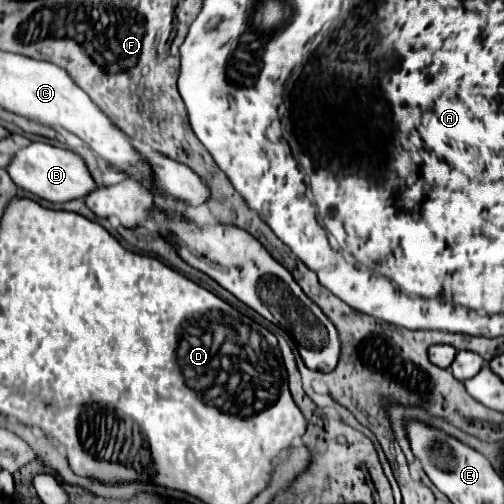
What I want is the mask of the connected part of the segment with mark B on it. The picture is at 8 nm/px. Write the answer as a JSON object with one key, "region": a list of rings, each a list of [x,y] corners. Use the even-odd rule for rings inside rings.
{"region":[[[32,143],[30,147],[20,149],[20,153],[8,165],[8,173],[18,187],[32,191],[34,195],[52,203],[84,199],[86,193],[92,193],[92,189],[96,189],[96,183],[80,155],[68,149],[52,147],[48,143]]]}

